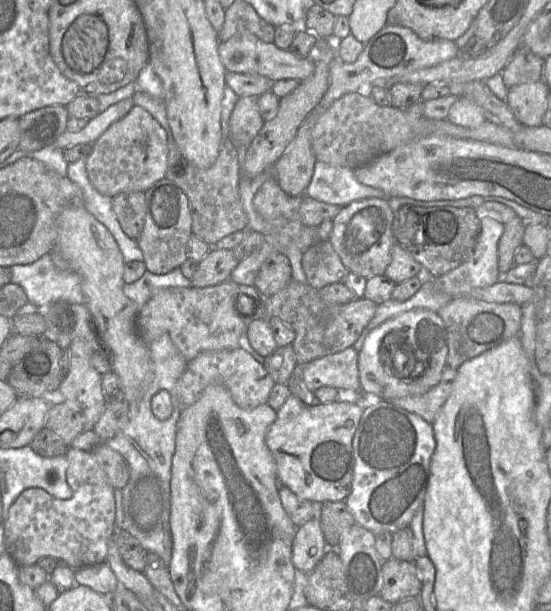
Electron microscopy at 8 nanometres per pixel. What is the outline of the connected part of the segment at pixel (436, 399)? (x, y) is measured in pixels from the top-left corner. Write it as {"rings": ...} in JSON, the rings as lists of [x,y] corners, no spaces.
{"rings":[[[446,365],[443,369],[440,381],[426,393],[418,396],[385,400],[391,401],[395,405],[402,407],[433,424],[441,407],[451,393],[456,376],[457,369]]]}

